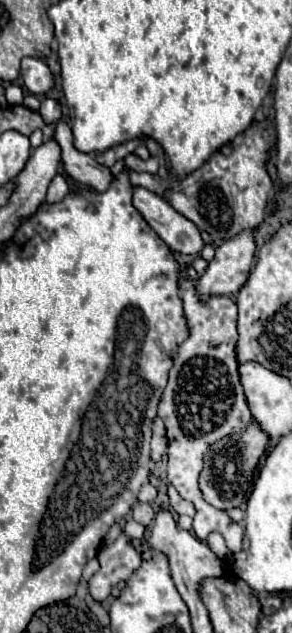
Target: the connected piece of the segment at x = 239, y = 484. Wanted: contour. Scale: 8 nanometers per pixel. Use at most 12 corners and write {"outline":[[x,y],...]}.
{"outline":[[250,420],[204,454],[200,492],[238,508],[270,436]]}

